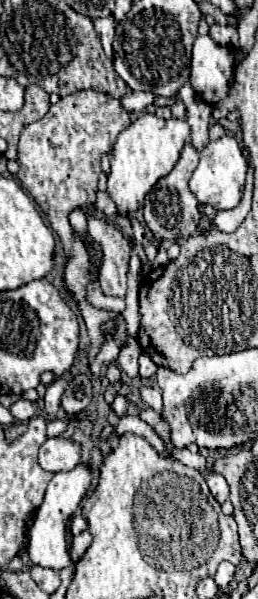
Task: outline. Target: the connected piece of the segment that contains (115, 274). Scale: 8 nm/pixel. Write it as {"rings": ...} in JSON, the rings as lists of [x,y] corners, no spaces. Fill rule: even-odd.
{"rings":[[[86,214],[88,220],[88,234],[102,246],[104,258],[100,268],[100,286],[102,292],[108,296],[126,296],[126,276],[128,276],[128,262],[132,246],[122,236],[122,232],[104,218],[94,214]]]}

